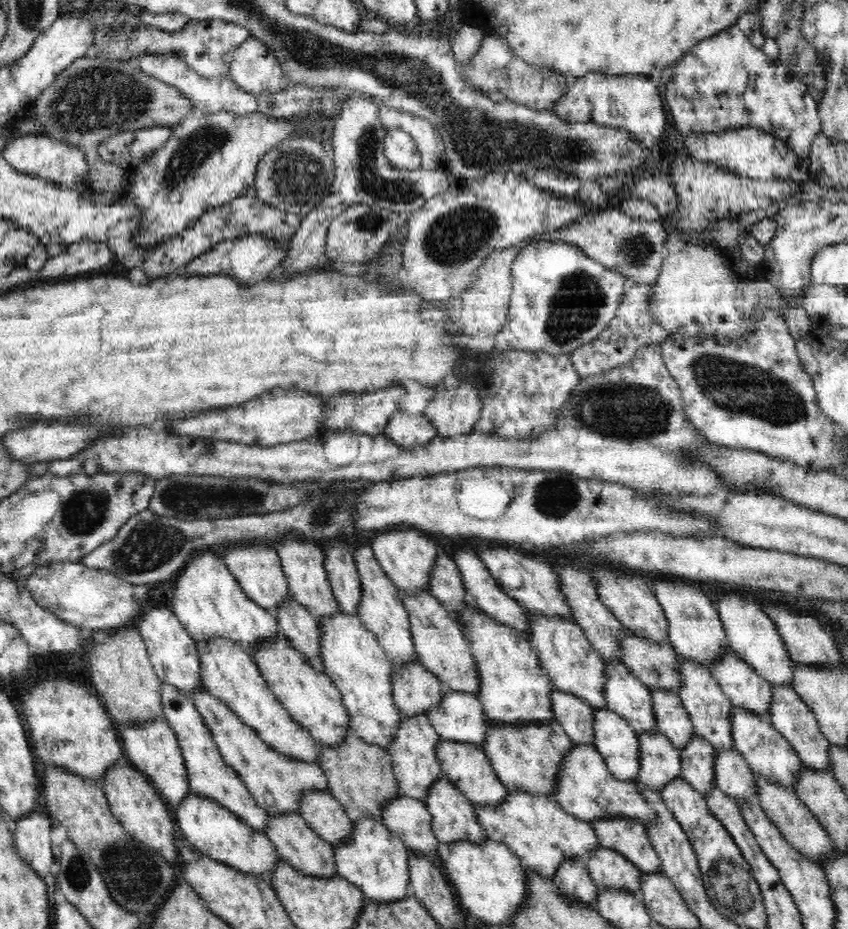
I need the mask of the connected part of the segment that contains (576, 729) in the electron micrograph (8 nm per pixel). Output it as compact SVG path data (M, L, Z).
M551 690L556 721L574 744L594 744L594 710L584 699L558 690Z

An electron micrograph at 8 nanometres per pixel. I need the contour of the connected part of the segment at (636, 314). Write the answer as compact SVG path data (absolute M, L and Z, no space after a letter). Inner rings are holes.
M633 283L628 285L616 316L611 320L608 328L596 340L570 353L572 365L582 379L628 365L636 359L638 352L644 346L663 343L669 338L667 332L655 323L655 318L651 315L649 305L652 298L654 298L654 286Z

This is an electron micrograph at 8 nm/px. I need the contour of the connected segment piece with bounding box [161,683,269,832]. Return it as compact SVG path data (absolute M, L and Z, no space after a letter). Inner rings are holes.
M162 683L161 700L164 719L176 733L176 739L178 739L178 745L180 745L180 751L183 754L184 763L186 763L186 775L188 775L190 790L205 797L210 797L210 799L236 814L248 826L265 832L269 814L258 806L255 798L236 771L226 765L210 729L196 710L192 699L180 693L176 686Z

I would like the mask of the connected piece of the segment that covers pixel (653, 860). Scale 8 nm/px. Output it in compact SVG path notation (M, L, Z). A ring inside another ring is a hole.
M608 817L590 823L601 847L622 854L642 873L661 872L660 858L642 822L626 817Z

